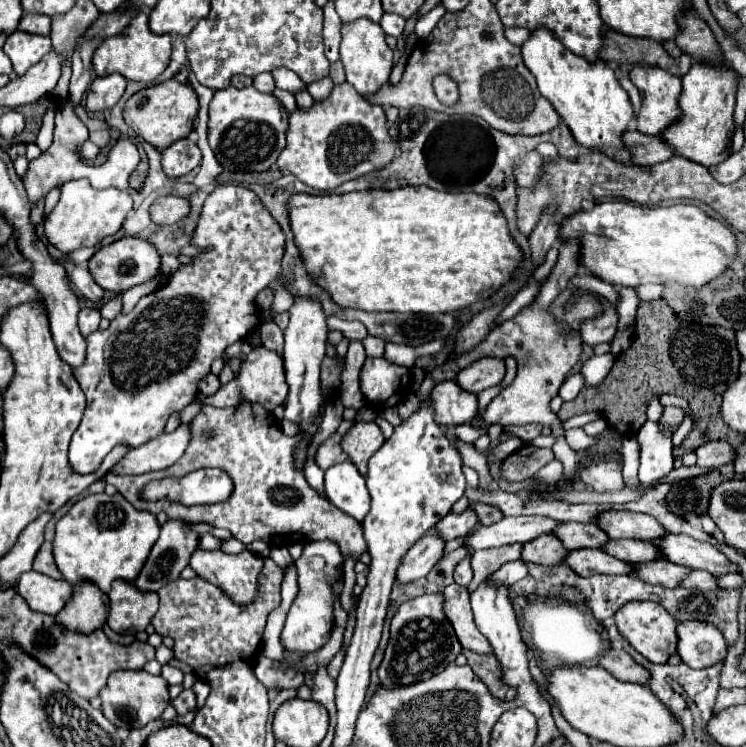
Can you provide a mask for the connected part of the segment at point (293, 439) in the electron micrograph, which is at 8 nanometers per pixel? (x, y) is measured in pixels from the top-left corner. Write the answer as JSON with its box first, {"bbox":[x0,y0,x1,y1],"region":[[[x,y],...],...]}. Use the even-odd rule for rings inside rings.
{"bbox":[105,402,367,560],"region":[[[253,402],[239,404],[231,410],[203,406],[203,410],[191,420],[191,430],[193,438],[189,442],[189,448],[185,450],[183,458],[167,470],[135,476],[121,476],[109,472],[105,476],[105,482],[113,484],[137,510],[147,510],[151,514],[165,510],[169,518],[185,518],[189,522],[207,522],[215,528],[227,528],[243,544],[251,544],[253,540],[265,540],[269,546],[287,546],[291,544],[291,540],[331,540],[339,546],[343,558],[353,556],[355,560],[359,560],[361,554],[367,552],[363,526],[355,518],[331,506],[331,502],[323,494],[319,494],[307,484],[303,472],[295,466],[295,450],[299,448],[301,434],[285,436],[279,430],[277,420],[271,420],[271,412],[263,410],[259,404]],[[211,466],[223,468],[235,482],[231,500],[225,504],[185,508],[181,502],[149,502],[141,496],[149,482],[163,478],[183,478],[189,472]]]}

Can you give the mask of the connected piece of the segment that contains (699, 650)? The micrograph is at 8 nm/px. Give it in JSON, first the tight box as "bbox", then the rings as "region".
{"bbox":[677,622,727,668],"region":[[[681,622],[677,626],[677,654],[691,668],[707,668],[725,660],[727,642],[707,622]]]}

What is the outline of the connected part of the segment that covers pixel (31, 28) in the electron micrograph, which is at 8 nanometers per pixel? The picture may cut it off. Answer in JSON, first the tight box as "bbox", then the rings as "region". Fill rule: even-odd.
{"bbox":[17,14,51,36],"region":[[[23,14],[17,26],[21,32],[31,32],[31,34],[43,34],[47,36],[51,30],[51,18],[41,16],[41,14]]]}

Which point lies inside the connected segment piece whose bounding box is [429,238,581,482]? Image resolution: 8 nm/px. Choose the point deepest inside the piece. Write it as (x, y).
(544, 356)

